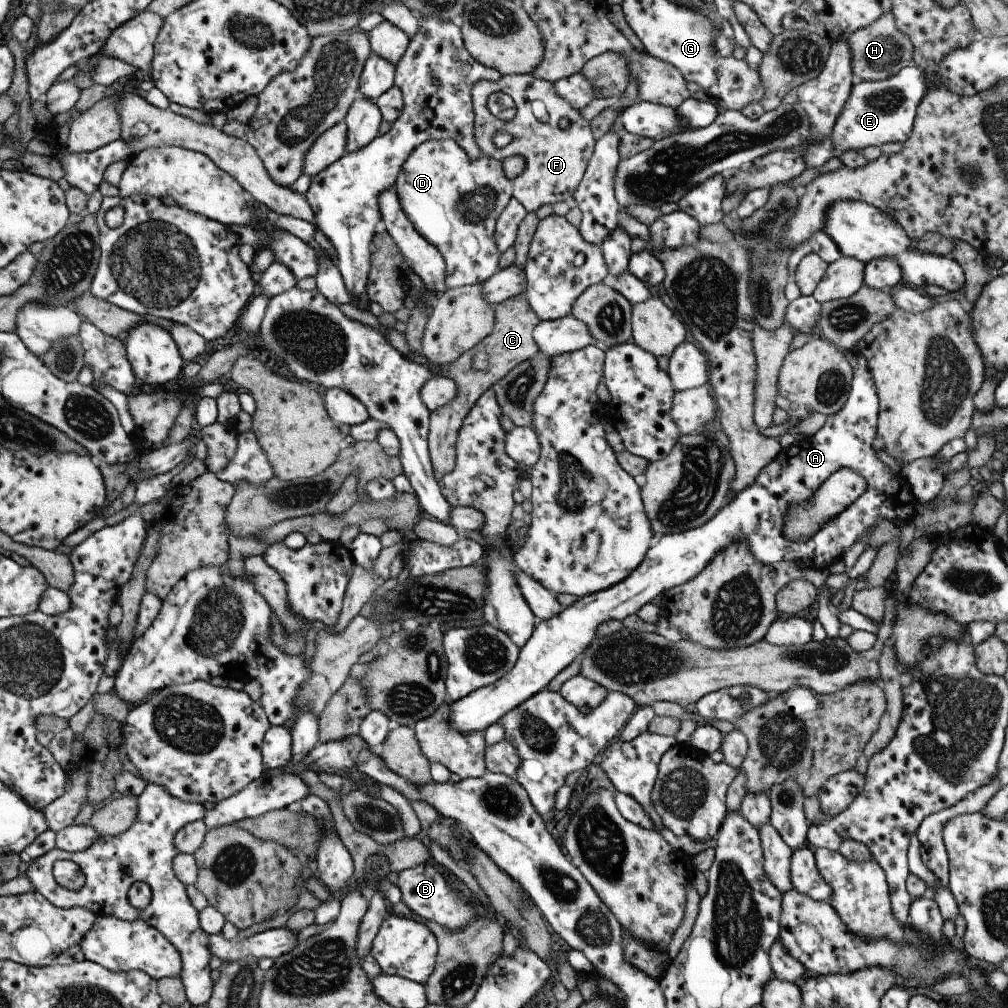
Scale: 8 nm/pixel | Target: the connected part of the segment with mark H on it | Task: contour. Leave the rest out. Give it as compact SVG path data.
M891 12L882 15L870 26L858 29L846 40L851 52L852 72L863 81L881 81L890 78L904 67L913 64L913 44L897 28Z

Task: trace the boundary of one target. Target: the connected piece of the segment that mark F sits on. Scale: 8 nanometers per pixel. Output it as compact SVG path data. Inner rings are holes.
M532 73L523 75L501 75L497 81L482 79L475 82L471 88L471 97L475 114L475 137L477 145L483 154L497 161L503 161L512 155L524 157L525 168L522 173L513 180L512 196L517 198L525 206L527 212L536 212L540 206L554 204L554 202L562 202L562 200L571 202L573 200L573 194L576 192L586 172L589 158L593 155L596 140L593 138L590 123L580 115L578 109L575 109L565 98L559 97L558 94L555 93L554 83L536 78ZM493 92L504 92L511 95L517 108L515 118L512 118L510 121L503 121L488 111L486 102L488 96ZM534 100L544 102L546 112L548 112L548 122L540 122L534 115L532 111L532 102L534 102ZM561 118L569 118L571 126L568 130L560 130L558 127L558 121ZM496 132L508 132L508 134L512 134L514 138L506 147L498 148L492 141L494 140L494 134L496 134Z

